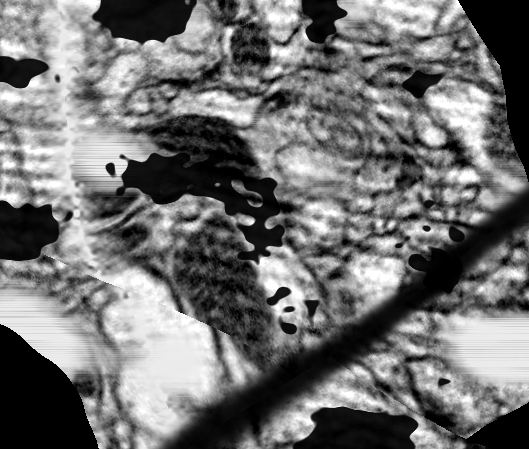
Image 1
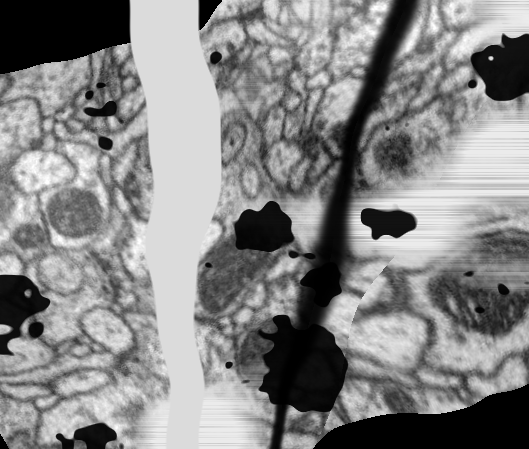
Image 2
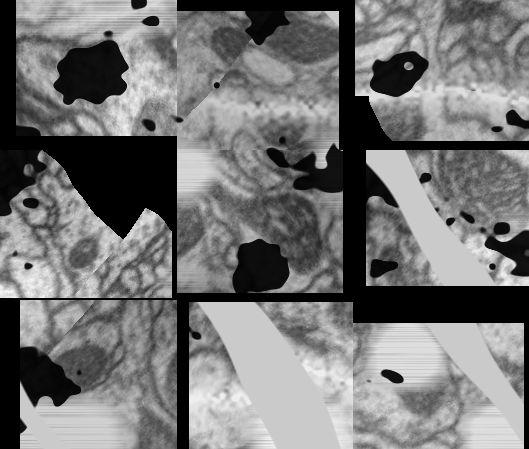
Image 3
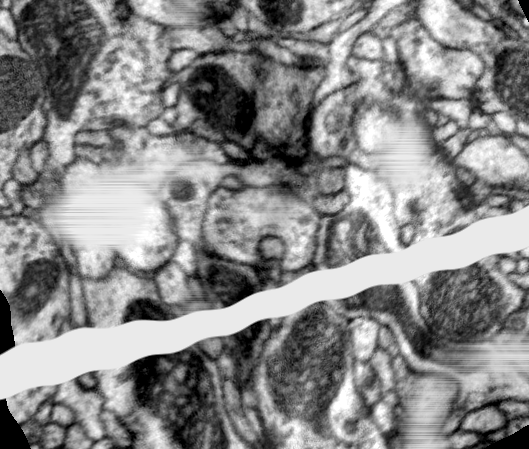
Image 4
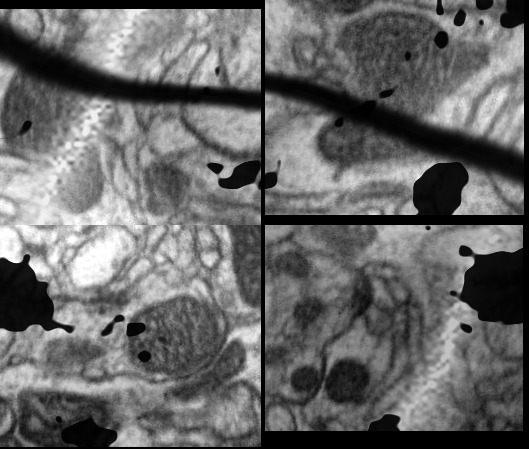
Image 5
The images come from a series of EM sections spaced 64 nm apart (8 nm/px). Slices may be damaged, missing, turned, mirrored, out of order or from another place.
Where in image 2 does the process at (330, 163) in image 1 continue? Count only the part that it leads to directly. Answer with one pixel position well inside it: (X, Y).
(252, 185)

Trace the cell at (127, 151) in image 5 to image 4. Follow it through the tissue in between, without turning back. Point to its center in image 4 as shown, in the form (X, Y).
(36, 157)

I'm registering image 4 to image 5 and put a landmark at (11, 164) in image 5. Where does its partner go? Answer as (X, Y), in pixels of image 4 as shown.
(8, 25)

